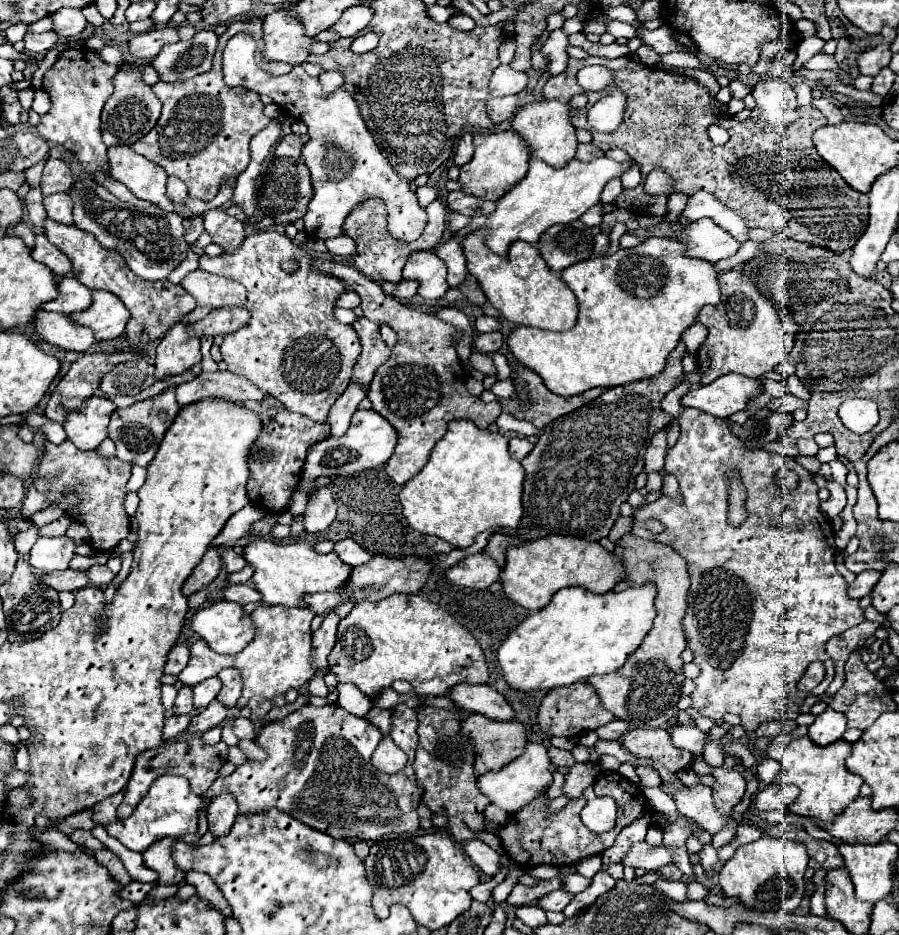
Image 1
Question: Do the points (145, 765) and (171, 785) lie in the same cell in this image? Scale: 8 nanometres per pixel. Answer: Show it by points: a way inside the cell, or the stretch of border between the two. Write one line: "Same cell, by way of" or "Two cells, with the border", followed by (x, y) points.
Two cells, with the border (119, 819), (131, 816), (136, 806), (148, 793), (150, 786), (156, 781), (156, 778), (163, 775), (184, 777), (189, 782), (192, 792), (202, 797)

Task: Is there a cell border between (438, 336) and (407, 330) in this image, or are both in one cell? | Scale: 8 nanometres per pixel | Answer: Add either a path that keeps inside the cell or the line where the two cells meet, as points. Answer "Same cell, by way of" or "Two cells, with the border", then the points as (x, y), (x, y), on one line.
Same cell, by way of (422, 335)

